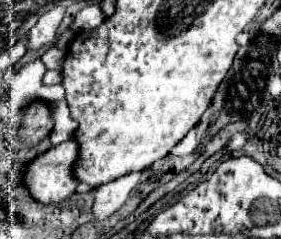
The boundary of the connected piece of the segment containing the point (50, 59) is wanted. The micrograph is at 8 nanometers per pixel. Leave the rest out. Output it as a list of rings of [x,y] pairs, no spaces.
[[[54,43],[41,57],[48,70],[61,70],[66,54]]]

